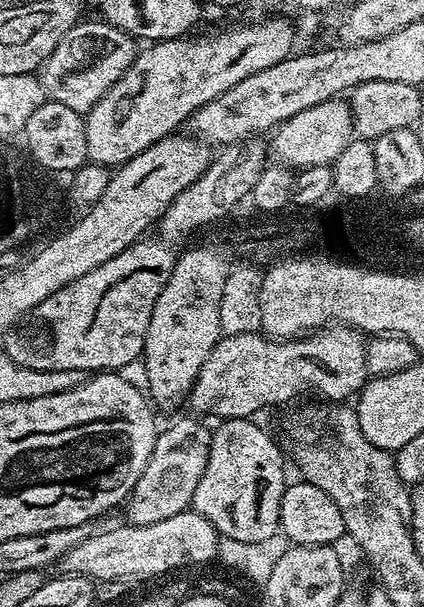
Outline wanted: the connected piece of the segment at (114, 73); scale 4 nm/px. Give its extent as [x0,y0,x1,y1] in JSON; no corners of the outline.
[38,21,137,113]

